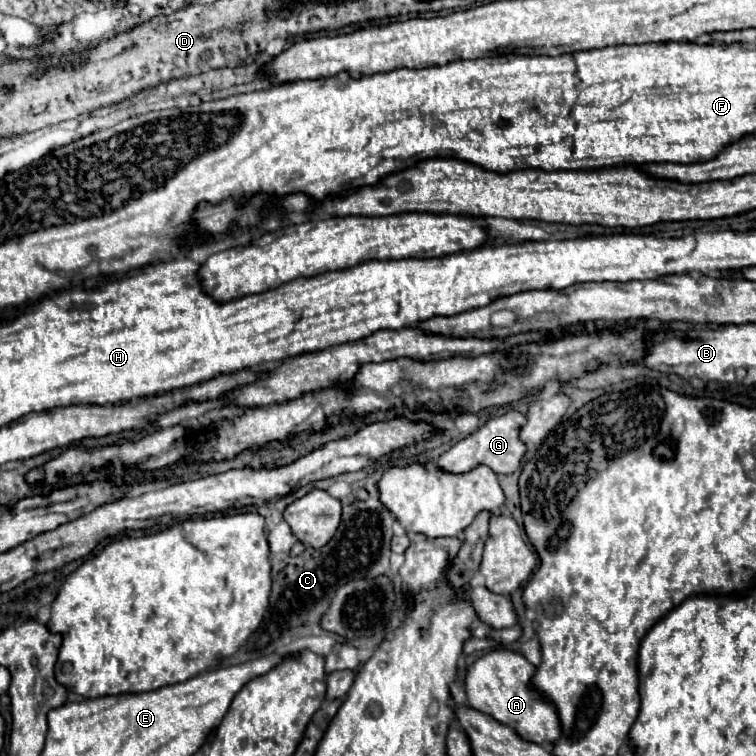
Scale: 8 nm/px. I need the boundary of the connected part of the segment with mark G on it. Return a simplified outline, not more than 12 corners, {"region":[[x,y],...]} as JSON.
{"region":[[509,410],[447,450],[437,466],[513,474],[527,452],[525,414]]}

